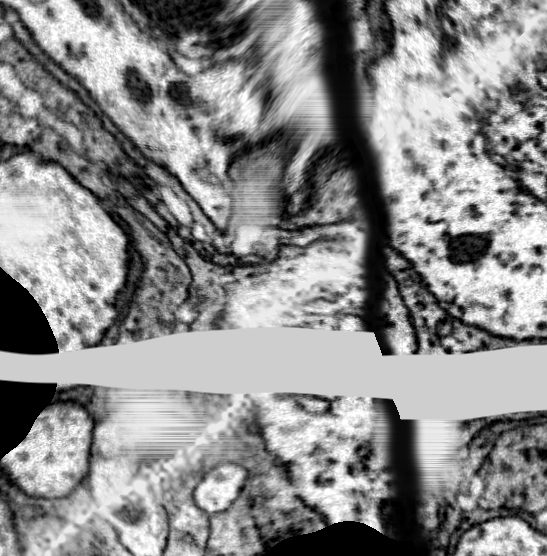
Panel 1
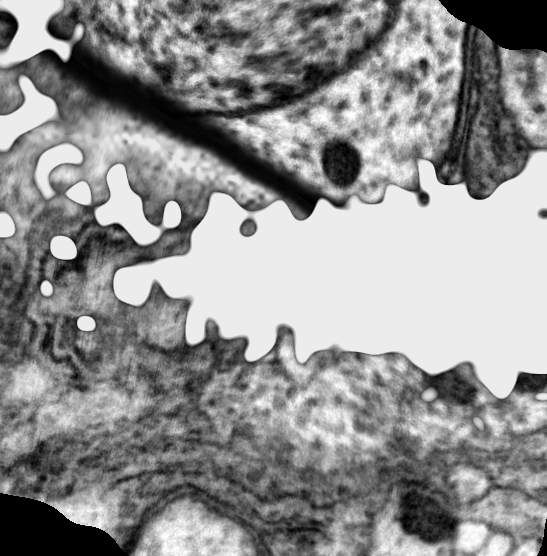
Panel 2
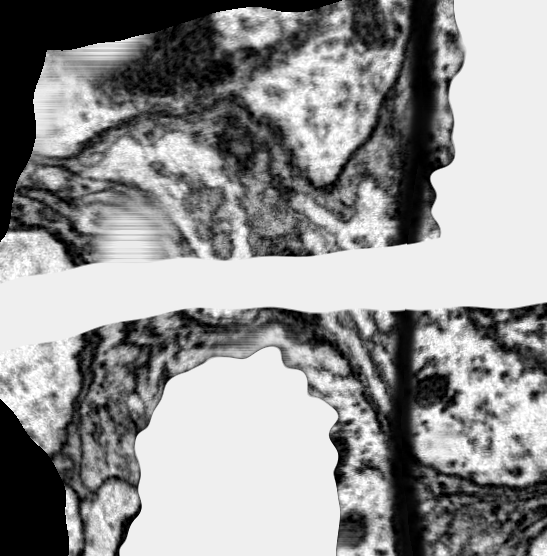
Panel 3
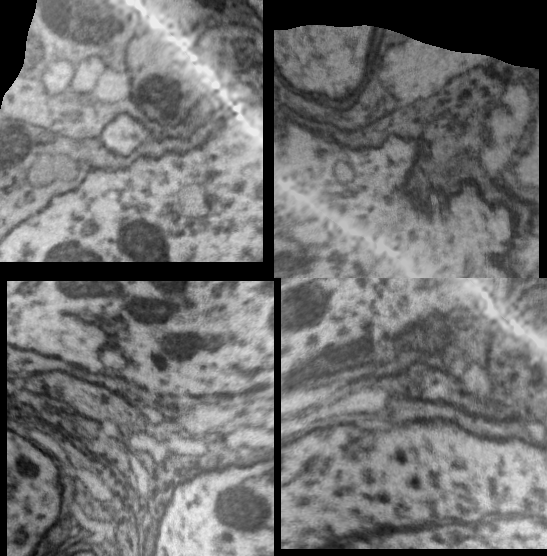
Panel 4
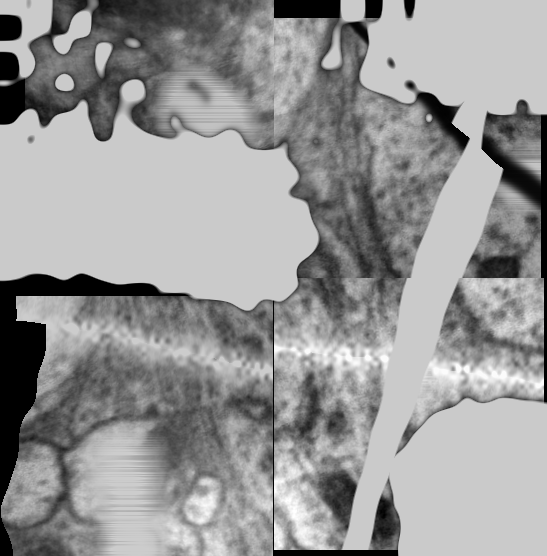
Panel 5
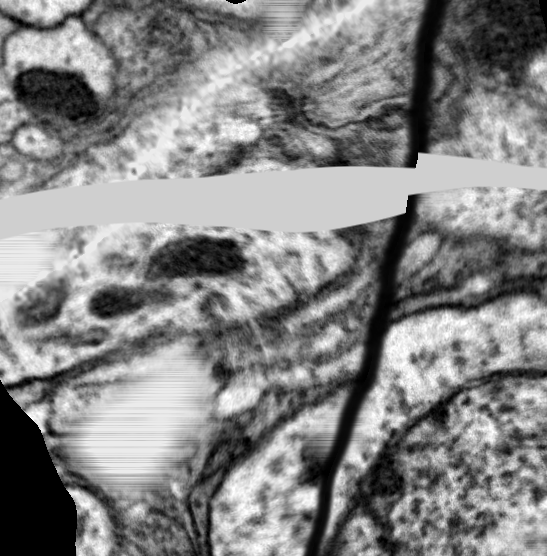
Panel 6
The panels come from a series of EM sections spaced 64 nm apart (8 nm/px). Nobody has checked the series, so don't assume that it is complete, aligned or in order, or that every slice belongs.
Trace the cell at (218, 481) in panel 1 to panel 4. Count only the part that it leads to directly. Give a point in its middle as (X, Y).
(122, 136)

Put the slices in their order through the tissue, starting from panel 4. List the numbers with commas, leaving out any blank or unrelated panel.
4, 2, 6, 3, 5, 1

